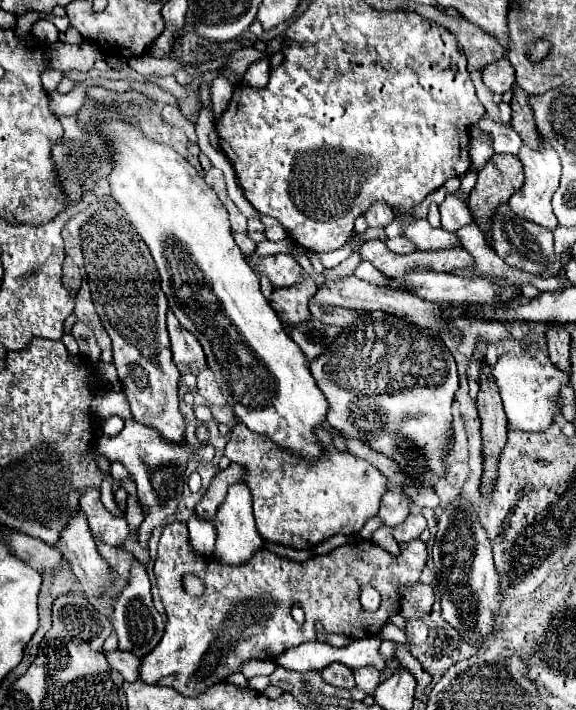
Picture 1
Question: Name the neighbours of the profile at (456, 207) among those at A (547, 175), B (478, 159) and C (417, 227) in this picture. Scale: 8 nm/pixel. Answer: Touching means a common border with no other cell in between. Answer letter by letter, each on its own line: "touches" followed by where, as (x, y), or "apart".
A: apart
B: apart
C: touches (447, 230)

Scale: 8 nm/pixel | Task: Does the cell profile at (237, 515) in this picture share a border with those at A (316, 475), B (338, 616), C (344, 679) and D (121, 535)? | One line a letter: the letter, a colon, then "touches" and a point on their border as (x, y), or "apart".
A: touches (252, 510)
B: touches (235, 563)
C: apart
D: apart

